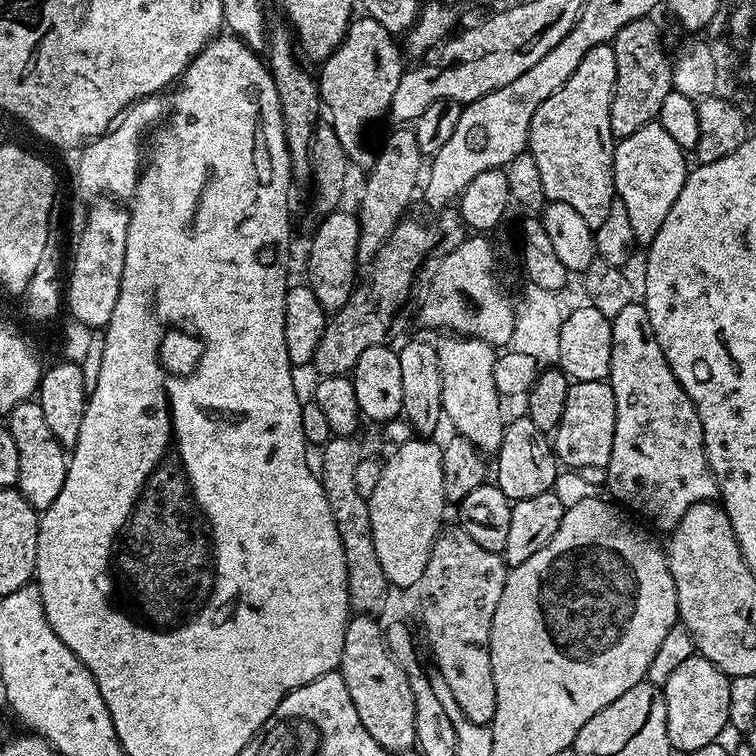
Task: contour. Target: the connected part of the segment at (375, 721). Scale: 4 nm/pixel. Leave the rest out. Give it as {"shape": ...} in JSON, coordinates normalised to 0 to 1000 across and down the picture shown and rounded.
{"shape":[[[467,813],[455,831],[452,870],[447,885],[463,913],[474,951],[484,960],[489,976],[515,997],[552,988],[549,942],[553,933],[552,911],[545,910],[532,881],[517,869],[508,848],[508,832],[496,815]]]}

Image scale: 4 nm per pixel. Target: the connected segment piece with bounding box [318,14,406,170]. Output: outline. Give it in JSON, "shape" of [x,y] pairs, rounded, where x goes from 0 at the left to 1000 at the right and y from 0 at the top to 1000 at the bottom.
{"shape":[[[476,19],[460,33],[455,54],[437,70],[422,86],[421,110],[423,114],[423,136],[433,157],[442,167],[442,177],[447,177],[447,188],[452,188],[452,198],[458,198],[462,213],[478,225],[491,222],[495,210],[493,197],[487,197],[481,184],[496,159],[508,159],[513,152],[513,142],[521,130],[521,119],[526,119],[526,108],[534,102],[537,83],[529,77],[529,66],[524,61],[525,49],[515,44],[504,30],[483,19]]]}

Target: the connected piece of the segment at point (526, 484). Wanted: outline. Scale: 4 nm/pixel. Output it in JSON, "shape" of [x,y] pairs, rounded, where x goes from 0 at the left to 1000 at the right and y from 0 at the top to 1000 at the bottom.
{"shape":[[[688,548],[684,556],[673,554],[667,563],[664,590],[653,601],[653,638],[664,653],[679,664],[722,653],[733,643],[737,623],[738,610],[726,573],[712,569],[697,548]]]}

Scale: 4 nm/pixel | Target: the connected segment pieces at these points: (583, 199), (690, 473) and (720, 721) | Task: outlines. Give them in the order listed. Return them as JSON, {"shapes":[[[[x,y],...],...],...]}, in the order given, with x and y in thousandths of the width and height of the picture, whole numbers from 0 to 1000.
{"shapes":[[[[808,57],[786,61],[786,66],[775,66],[775,77],[765,82],[765,93],[749,103],[749,108],[728,130],[722,130],[706,146],[706,156],[698,173],[697,200],[702,201],[706,216],[712,220],[712,231],[717,235],[717,251],[725,265],[749,267],[770,283],[775,299],[786,304],[796,299],[802,283],[807,279],[807,267],[815,259],[812,246],[812,225],[810,224],[810,197],[812,181],[807,172],[807,135],[815,112],[815,89],[812,87],[812,66]]],[[[837,399],[828,405],[816,418],[808,419],[808,426],[810,462],[803,504],[812,516],[815,562],[812,595],[803,616],[802,646],[803,649],[810,649],[808,660],[816,668],[840,680],[848,689],[858,688],[852,690],[861,694],[869,705],[873,702],[884,706],[897,696],[902,680],[907,680],[913,669],[923,664],[946,663],[950,656],[947,634],[937,615],[937,602],[931,594],[929,558],[923,553],[918,532],[910,525],[907,516],[902,516],[897,500],[892,500],[876,468],[876,458],[870,458],[870,447],[865,442],[865,431],[860,431],[860,415],[852,401]]],[[[925,865],[907,870],[892,892],[876,906],[878,927],[881,929],[881,971],[886,976],[890,991],[896,996],[914,997],[929,987],[939,987],[954,978],[958,963],[964,962],[963,946],[966,944],[966,898],[956,886],[944,881],[933,868]]]]}

